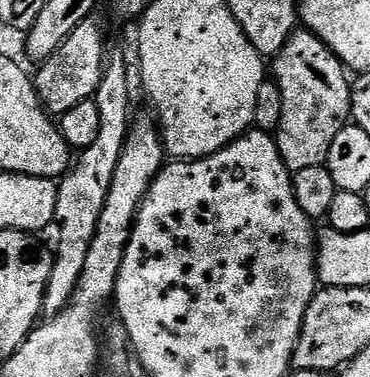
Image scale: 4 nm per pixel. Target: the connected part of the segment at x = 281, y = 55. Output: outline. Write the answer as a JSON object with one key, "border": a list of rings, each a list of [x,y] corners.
{"border":[[[295,30],[272,57],[271,76],[283,94],[283,118],[275,139],[290,173],[324,165],[335,134],[351,120],[351,80],[345,65],[314,32]]]}

